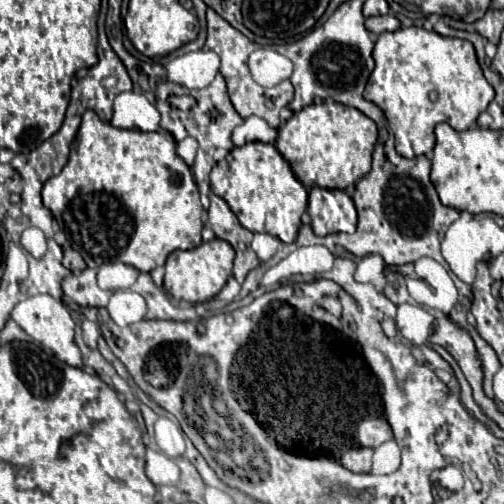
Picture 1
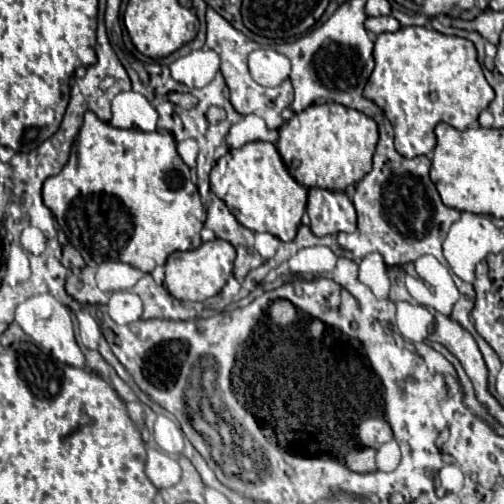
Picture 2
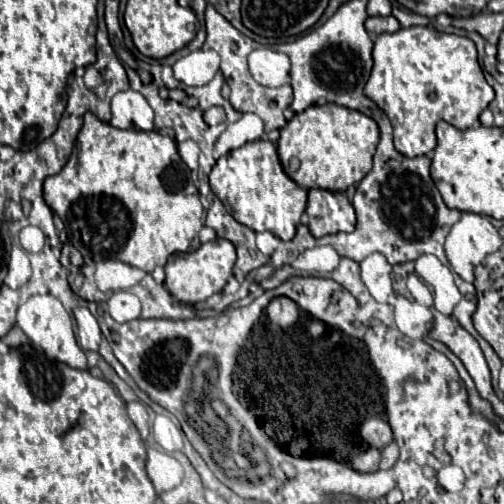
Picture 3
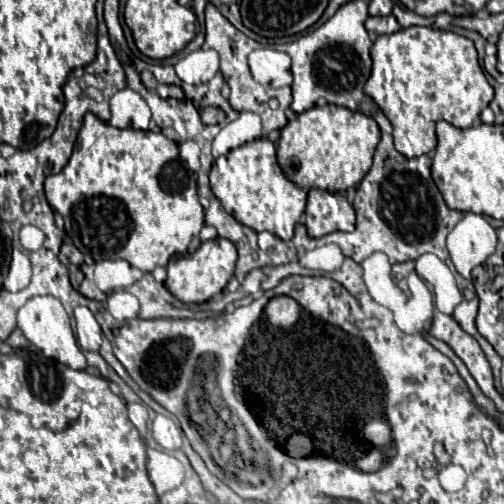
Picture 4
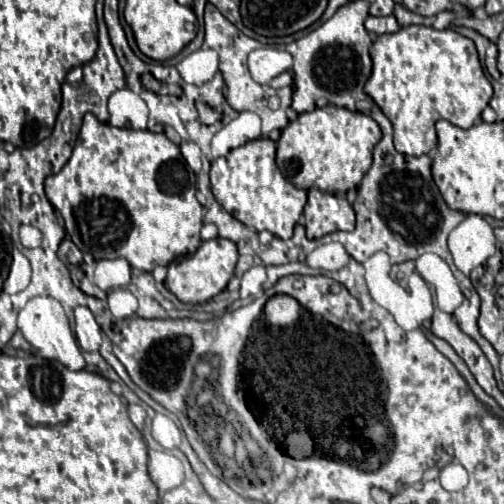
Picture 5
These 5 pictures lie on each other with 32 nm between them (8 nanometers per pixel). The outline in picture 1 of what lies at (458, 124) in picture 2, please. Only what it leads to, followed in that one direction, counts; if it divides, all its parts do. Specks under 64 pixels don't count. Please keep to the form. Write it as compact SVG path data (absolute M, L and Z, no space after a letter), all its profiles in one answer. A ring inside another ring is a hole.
M410 26L380 34L372 56L376 66L368 78L364 98L384 112L396 136L396 152L404 158L428 154L434 148L434 126L438 122L446 122L458 132L468 130L494 98L494 88L484 78L468 40L444 38L420 26ZM432 92L438 94L436 100L430 100Z

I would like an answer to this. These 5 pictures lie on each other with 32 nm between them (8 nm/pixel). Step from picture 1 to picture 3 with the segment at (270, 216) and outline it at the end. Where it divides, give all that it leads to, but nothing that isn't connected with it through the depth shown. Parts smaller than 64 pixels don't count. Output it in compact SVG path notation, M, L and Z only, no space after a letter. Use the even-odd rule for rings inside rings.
M268 140L248 142L222 156L210 172L210 188L226 210L254 232L272 232L280 240L292 240L300 216L306 210L306 190L282 168L276 146Z

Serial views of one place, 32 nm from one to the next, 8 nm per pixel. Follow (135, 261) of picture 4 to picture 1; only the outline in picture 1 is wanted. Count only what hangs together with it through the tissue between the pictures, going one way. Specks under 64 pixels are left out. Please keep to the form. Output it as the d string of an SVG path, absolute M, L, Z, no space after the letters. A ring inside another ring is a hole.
M88 110L84 116L82 116L82 124L78 128L78 134L76 138L72 140L70 144L70 158L68 158L68 164L64 166L64 170L58 174L58 176L52 176L44 182L44 188L42 188L42 202L44 206L54 214L56 222L60 224L62 232L66 234L66 238L70 240L72 248L78 250L84 258L92 258L98 266L100 264L106 264L106 262L124 262L128 266L134 266L136 270L140 272L152 272L156 266L164 266L166 258L170 252L174 250L190 250L194 246L198 246L202 242L202 228L204 228L205 209L200 204L200 194L198 194L198 186L194 182L194 176L188 168L188 164L176 154L176 140L170 132L166 130L158 130L158 132L140 132L140 130L122 130L122 128L114 128L110 122L104 122L98 118L96 112Z

